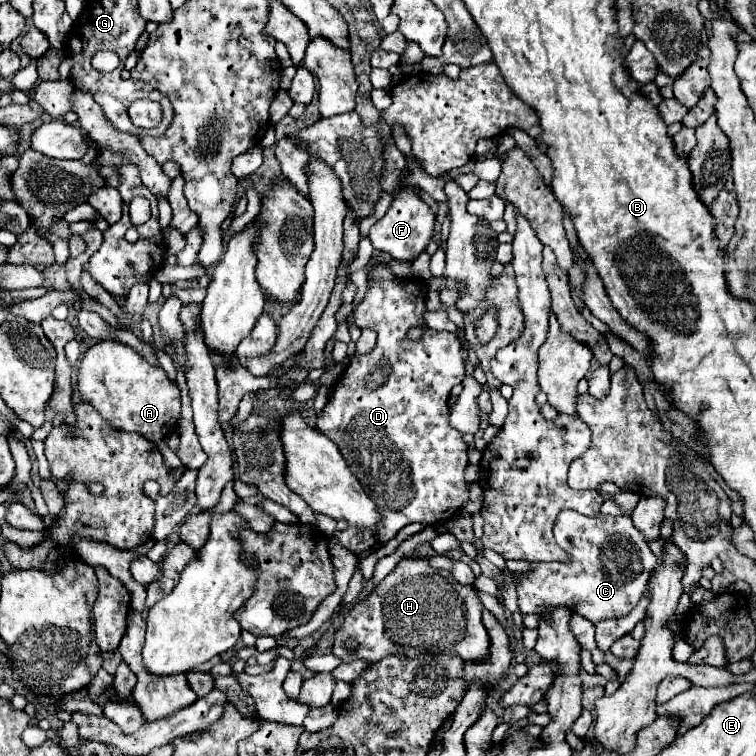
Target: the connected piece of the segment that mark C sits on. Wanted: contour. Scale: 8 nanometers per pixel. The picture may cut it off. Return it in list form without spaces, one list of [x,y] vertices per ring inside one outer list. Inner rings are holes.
[[[562,510],[554,524],[554,538],[570,554],[570,564],[546,562],[544,568],[532,564],[528,572],[514,572],[518,582],[518,608],[522,614],[542,614],[548,608],[566,606],[592,624],[626,616],[642,598],[656,558],[642,532],[634,528],[630,516],[586,518],[574,510]]]

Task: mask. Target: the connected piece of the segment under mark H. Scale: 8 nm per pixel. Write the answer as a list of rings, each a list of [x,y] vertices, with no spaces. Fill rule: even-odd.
[[[402,558],[398,566],[360,602],[356,602],[350,612],[346,614],[342,626],[334,634],[332,652],[342,662],[364,660],[364,662],[378,662],[388,654],[402,654],[402,656],[418,656],[422,652],[430,654],[458,654],[462,660],[482,660],[488,654],[490,638],[486,628],[482,626],[482,602],[478,600],[478,592],[472,586],[458,584],[450,572],[438,572],[430,568],[428,558]],[[354,638],[358,642],[356,652],[348,652],[344,648],[344,640]]]

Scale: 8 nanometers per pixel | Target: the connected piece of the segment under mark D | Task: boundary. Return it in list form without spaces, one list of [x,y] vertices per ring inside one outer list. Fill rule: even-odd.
[[[378,266],[372,270],[368,286],[370,288],[366,296],[356,306],[354,314],[358,328],[376,330],[376,346],[370,350],[370,354],[350,360],[334,386],[330,402],[316,422],[316,428],[338,444],[350,470],[364,484],[364,490],[374,498],[382,516],[382,522],[376,528],[348,528],[344,532],[332,534],[330,544],[340,544],[352,554],[364,554],[378,544],[386,544],[400,532],[400,528],[412,522],[422,522],[426,526],[436,522],[434,526],[440,526],[442,522],[454,518],[458,510],[470,500],[470,482],[464,478],[464,470],[468,466],[466,444],[462,434],[458,434],[458,430],[454,430],[448,420],[450,390],[464,378],[460,342],[452,332],[436,332],[426,328],[422,314],[426,310],[428,286],[424,280],[398,280],[388,266]],[[410,326],[424,328],[424,334],[416,342],[408,338]]]

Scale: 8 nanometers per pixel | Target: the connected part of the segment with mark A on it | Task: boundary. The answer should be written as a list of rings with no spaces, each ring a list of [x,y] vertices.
[[[114,340],[94,344],[82,358],[76,388],[82,400],[92,404],[112,428],[142,434],[150,442],[164,440],[178,424],[180,388],[162,368],[148,364],[126,344]]]

